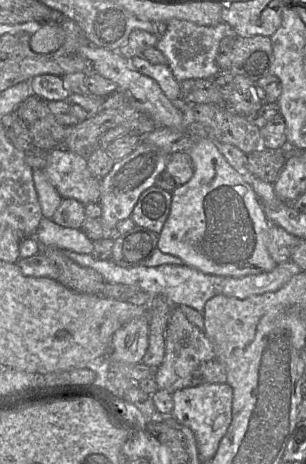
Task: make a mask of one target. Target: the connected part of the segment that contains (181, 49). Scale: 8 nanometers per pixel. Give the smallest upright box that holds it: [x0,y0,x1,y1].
[156,19,234,83]

